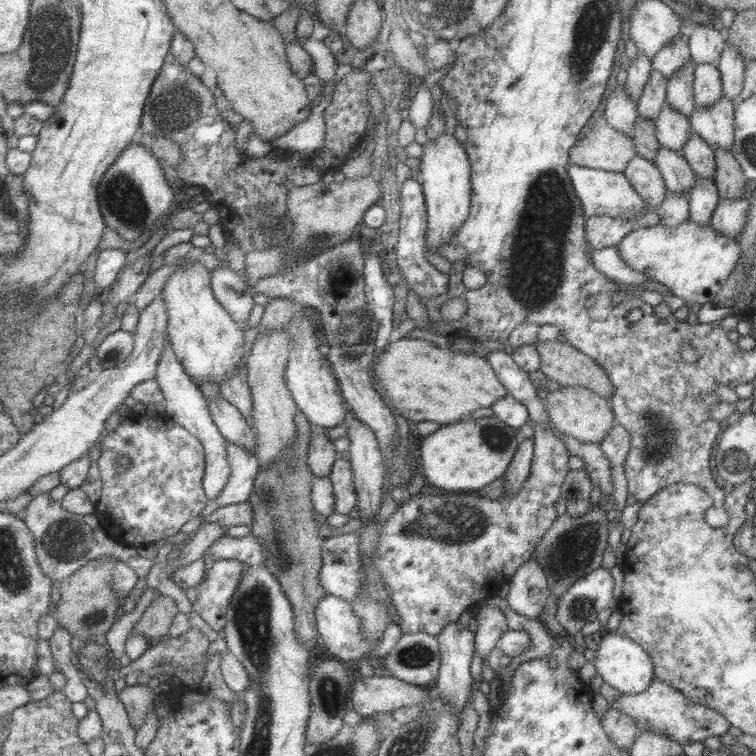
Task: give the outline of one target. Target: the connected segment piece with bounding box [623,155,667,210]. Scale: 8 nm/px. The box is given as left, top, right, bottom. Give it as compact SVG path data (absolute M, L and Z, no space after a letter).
M634 155L623 173L632 184L632 188L648 203L650 210L657 210L666 197L667 188L655 161Z

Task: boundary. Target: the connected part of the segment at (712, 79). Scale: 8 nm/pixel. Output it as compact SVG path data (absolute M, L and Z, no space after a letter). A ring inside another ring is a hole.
M698 63L694 70L695 106L713 106L723 95L723 84L717 63Z

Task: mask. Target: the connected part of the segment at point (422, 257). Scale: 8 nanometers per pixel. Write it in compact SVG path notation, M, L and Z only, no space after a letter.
M413 174L407 178L402 189L404 200L404 217L402 217L401 241L398 245L399 265L397 270L403 274L405 281L422 302L428 297L436 297L449 292L451 275L440 272L428 260L428 230L430 230L429 206L423 181L419 175Z

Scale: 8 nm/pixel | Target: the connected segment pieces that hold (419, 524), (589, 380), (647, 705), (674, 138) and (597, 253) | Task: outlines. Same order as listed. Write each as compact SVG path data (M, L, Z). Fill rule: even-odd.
M492 351L486 358L489 359L489 362L493 365L493 369L496 371L498 378L501 379L501 382L509 390L509 395L513 396L516 400L519 400L526 406L529 412L529 418L532 420L533 430L535 431L535 447L534 453L532 455L533 464L531 467L530 475L528 479L524 482L524 485L509 498L499 498L497 500L489 500L488 498L481 498L477 493L448 493L441 492L426 493L425 495L414 495L409 503L398 503L398 510L395 514L388 520L387 523L383 524L383 536L379 539L378 551L376 551L376 563L378 568L382 570L382 576L386 578L386 584L389 587L389 592L393 602L398 606L400 612L400 627L402 628L403 634L414 634L414 633L428 633L434 636L440 636L446 628L452 624L452 622L458 622L460 614L466 611L466 608L470 604L474 604L476 600L490 599L492 595L492 582L494 582L494 568L496 568L496 586L502 586L502 584L507 584L510 576L516 574L516 570L530 560L530 556L533 556L534 551L538 548L540 540L544 537L544 534L550 529L550 526L558 519L558 512L556 511L556 503L561 498L561 488L564 485L567 475L570 473L570 468L568 465L568 460L571 458L571 453L566 449L564 441L554 435L554 429L550 427L550 417L546 412L546 405L544 401L540 400L538 397L538 390L534 387L534 384L530 381L528 373L525 370L522 370L517 364L516 361L512 358L511 354L506 354L503 351Z
M537 341L534 348L540 355L539 369L561 386L584 386L607 399L614 394L614 385L610 384L606 371L571 344Z
M656 678L650 682L650 686L644 692L638 694L622 693L620 696L616 696L610 707L618 709L630 717L636 717L639 732L642 732L642 729L652 729L657 734L664 734L682 746L688 742L704 743L708 737L712 736L722 737L731 727L728 719L717 710L691 701L676 687Z
M668 103L659 112L660 115L655 121L659 146L682 152L684 143L692 135L689 118Z
M589 245L588 252L591 254L596 269L603 272L609 279L624 282L628 286L649 281L646 275L638 273L634 267L627 266L627 263L621 258L617 246L598 249Z

